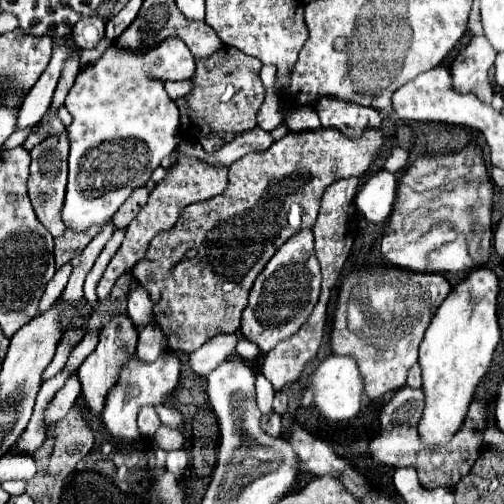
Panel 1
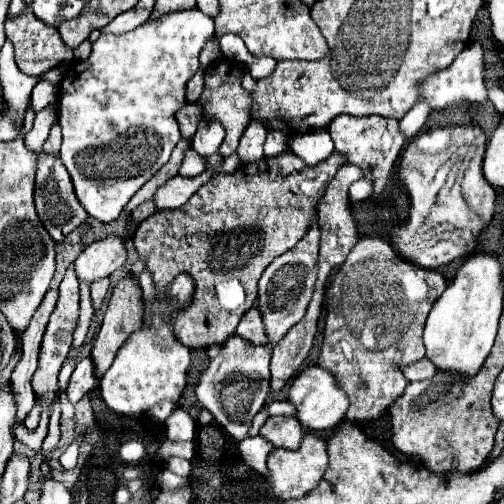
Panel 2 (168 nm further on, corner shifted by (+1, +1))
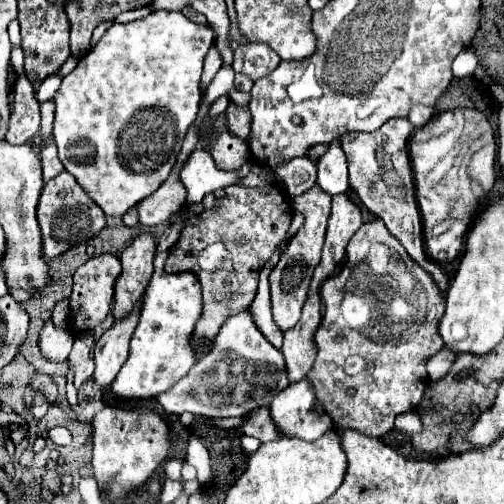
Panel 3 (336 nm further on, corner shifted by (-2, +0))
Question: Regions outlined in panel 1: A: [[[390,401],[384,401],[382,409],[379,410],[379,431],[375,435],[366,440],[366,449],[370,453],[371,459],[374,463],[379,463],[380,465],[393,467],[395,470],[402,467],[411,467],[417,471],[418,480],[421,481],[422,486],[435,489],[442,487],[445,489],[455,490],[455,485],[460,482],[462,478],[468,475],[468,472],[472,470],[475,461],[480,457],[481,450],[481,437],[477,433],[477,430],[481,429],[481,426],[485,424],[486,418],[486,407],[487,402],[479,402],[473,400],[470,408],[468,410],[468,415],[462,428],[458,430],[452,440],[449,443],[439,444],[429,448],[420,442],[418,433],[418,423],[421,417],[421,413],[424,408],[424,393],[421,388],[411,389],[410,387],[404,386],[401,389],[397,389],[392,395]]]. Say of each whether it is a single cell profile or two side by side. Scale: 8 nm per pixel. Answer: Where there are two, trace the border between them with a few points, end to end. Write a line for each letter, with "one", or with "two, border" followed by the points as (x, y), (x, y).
A: one

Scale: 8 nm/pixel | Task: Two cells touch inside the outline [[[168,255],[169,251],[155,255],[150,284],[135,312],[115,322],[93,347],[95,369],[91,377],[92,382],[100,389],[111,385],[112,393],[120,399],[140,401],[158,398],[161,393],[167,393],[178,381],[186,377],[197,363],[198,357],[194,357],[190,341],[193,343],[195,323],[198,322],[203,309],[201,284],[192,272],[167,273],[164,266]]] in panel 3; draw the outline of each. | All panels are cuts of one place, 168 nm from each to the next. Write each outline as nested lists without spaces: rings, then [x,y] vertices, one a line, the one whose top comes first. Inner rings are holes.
[[[169,251],[155,255],[152,278],[138,307],[139,319],[129,343],[128,357],[111,384],[112,393],[120,399],[140,401],[140,399],[158,398],[161,393],[167,393],[178,381],[186,377],[197,363],[198,357],[197,355],[194,357],[190,341],[193,343],[195,323],[198,322],[203,309],[201,284],[192,272],[167,273],[164,266],[168,255]]]
[[[137,307],[131,316],[115,322],[93,347],[95,369],[91,378],[96,387],[103,389],[110,386],[124,365],[138,323],[139,311],[140,308]]]

